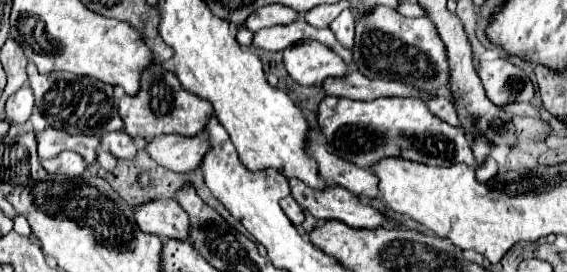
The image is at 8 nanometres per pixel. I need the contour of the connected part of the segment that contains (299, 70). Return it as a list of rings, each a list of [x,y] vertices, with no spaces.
[[[305,41],[283,51],[283,63],[291,79],[305,87],[319,87],[327,77],[345,77],[347,65],[331,49],[317,41]]]

